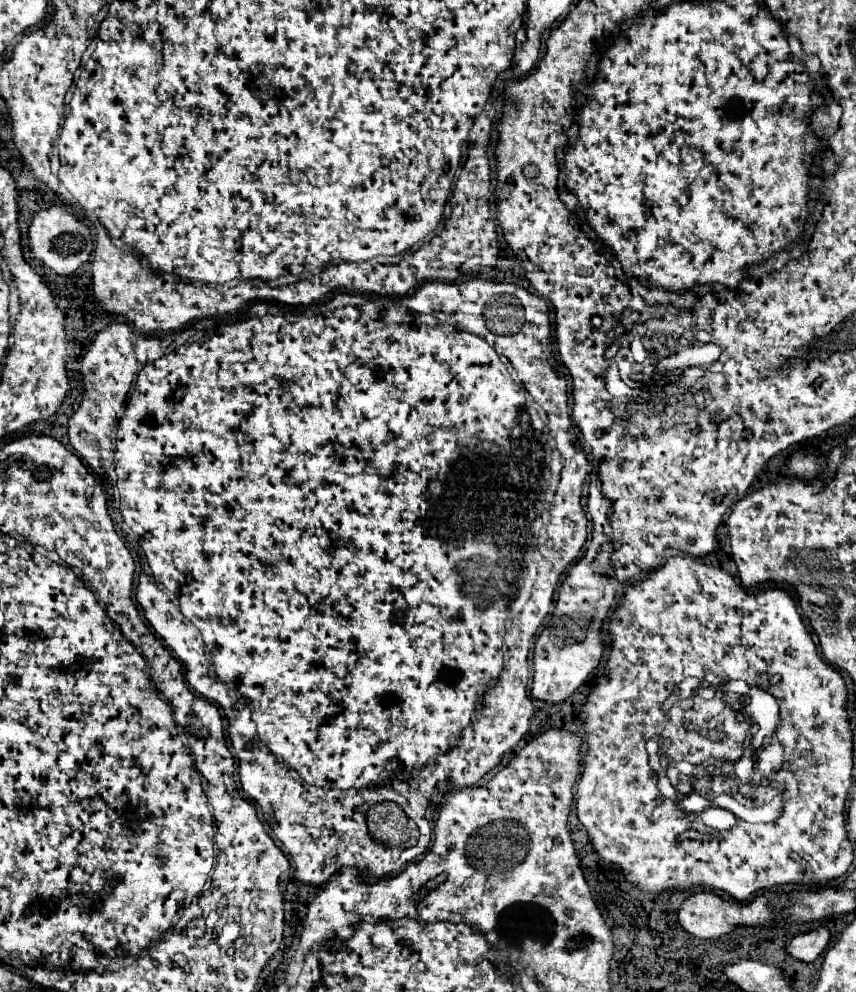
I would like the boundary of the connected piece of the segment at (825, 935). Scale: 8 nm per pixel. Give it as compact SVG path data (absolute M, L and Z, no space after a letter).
M821 925L819 929L795 935L787 945L787 953L799 961L811 963L825 951L829 939L831 939L831 931L825 925Z

